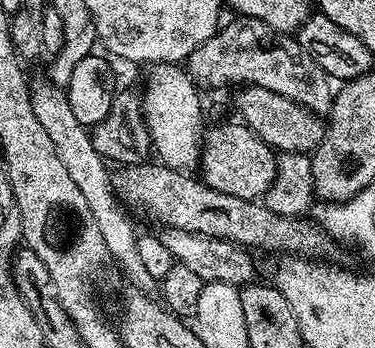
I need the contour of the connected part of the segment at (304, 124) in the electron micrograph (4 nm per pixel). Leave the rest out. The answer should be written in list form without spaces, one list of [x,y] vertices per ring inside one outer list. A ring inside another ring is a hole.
[[[242,86],[237,97],[235,95],[235,103],[237,99],[237,111],[245,126],[256,133],[268,147],[272,147],[274,152],[299,153],[300,155],[309,155],[316,147],[321,144],[325,136],[326,120],[320,115],[316,115],[313,111],[308,111],[303,105],[299,105],[295,101],[291,101],[287,97],[283,97],[279,93],[271,93],[271,89],[263,89],[262,87]]]

